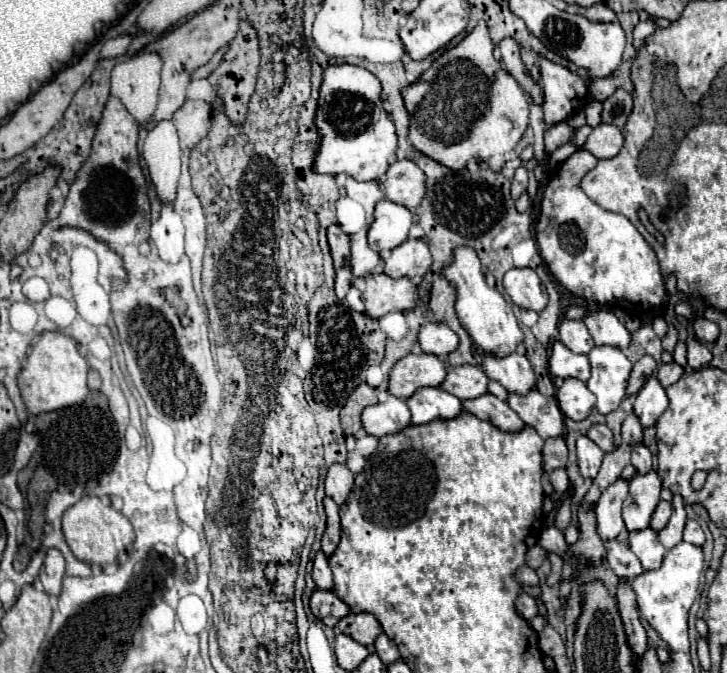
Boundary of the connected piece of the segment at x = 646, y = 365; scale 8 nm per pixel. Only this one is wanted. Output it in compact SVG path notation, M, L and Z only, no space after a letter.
M649 355L641 357L635 363L635 367L631 371L631 377L627 381L627 395L635 395L643 387L643 383L653 375L653 371L655 371L655 359L649 357Z

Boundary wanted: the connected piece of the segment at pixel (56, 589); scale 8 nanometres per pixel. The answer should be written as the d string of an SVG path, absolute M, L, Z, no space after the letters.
M49 549L45 555L45 563L39 573L39 581L49 595L61 593L61 581L65 575L65 559L57 549Z

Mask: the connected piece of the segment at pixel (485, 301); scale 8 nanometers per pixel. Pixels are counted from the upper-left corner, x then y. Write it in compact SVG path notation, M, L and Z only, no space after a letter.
M457 245L453 249L453 259L443 267L443 277L455 287L455 311L467 333L471 335L473 343L489 353L495 355L507 355L523 345L523 331L519 329L519 323L513 315L513 309L507 307L507 301L503 295L489 287L477 257L477 251L469 245Z

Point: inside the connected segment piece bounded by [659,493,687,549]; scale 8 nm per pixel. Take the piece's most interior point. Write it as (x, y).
(671, 535)

